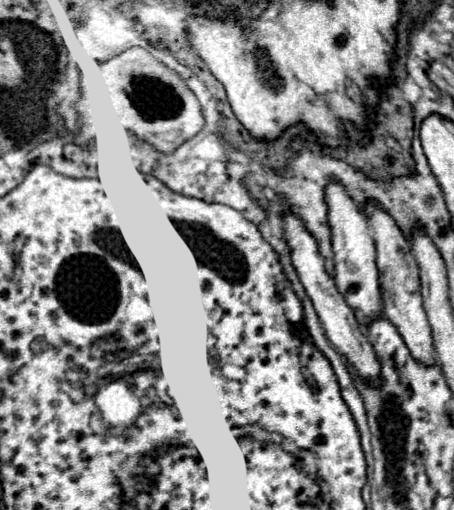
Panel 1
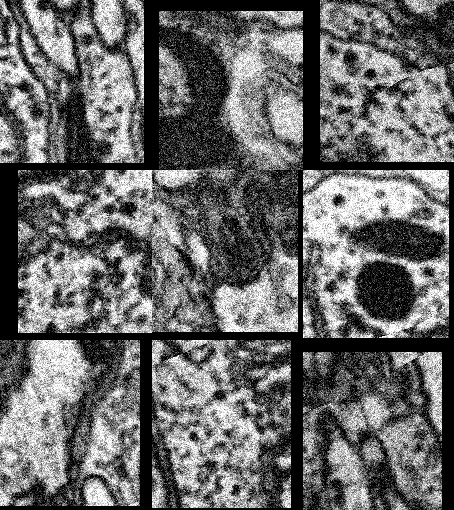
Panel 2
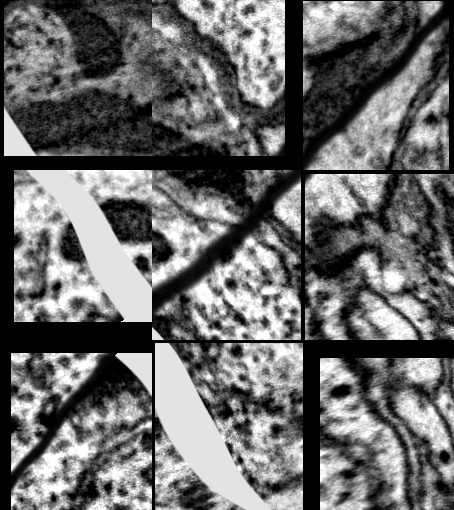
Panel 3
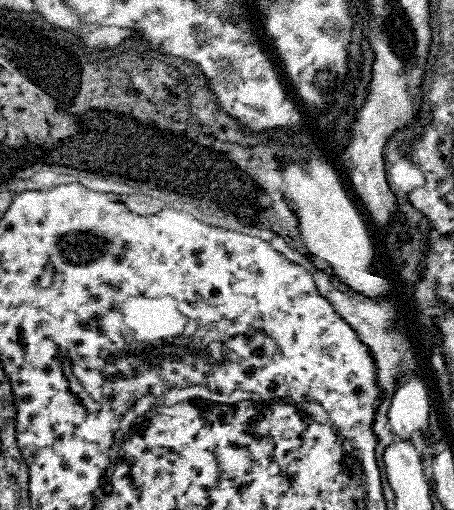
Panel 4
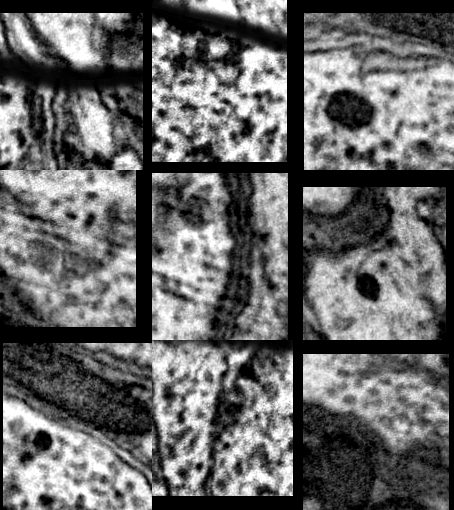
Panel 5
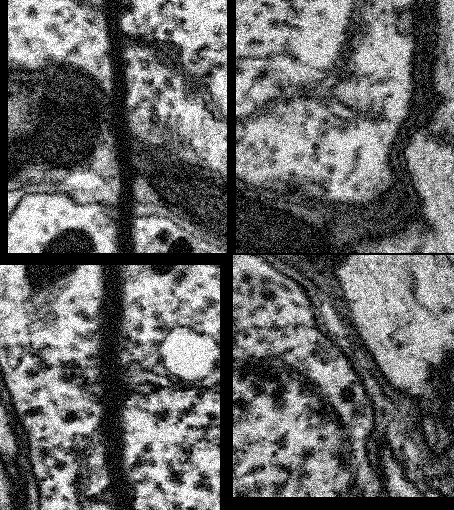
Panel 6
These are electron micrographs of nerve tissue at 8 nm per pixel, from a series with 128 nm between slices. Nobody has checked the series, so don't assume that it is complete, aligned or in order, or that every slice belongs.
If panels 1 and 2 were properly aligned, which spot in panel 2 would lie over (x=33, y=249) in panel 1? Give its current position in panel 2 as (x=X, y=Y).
(x=327, y=250)

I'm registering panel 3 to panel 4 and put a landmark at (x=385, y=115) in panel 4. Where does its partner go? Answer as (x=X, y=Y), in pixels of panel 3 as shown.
(x=422, y=87)

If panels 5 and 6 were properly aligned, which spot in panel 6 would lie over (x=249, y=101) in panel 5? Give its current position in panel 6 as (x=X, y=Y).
(x=250, y=459)

